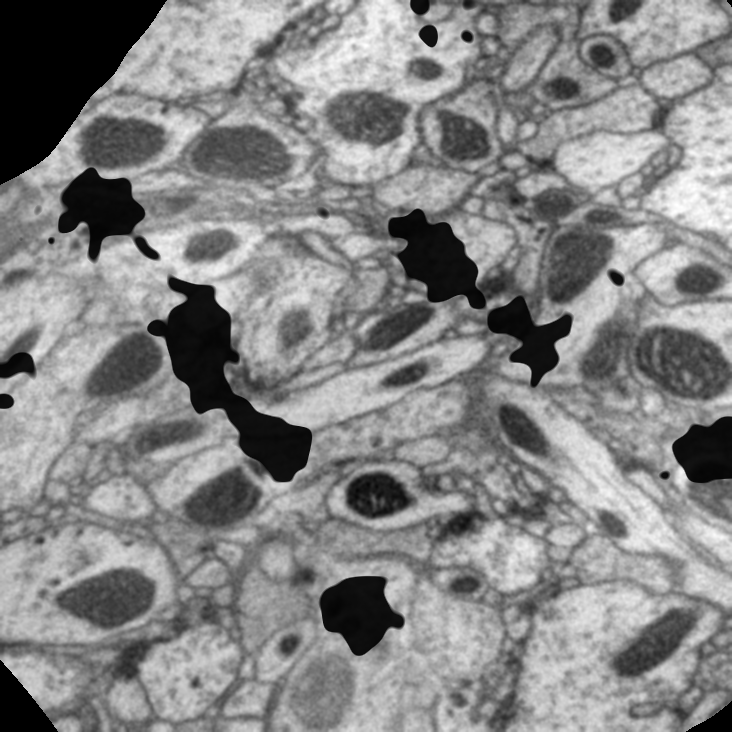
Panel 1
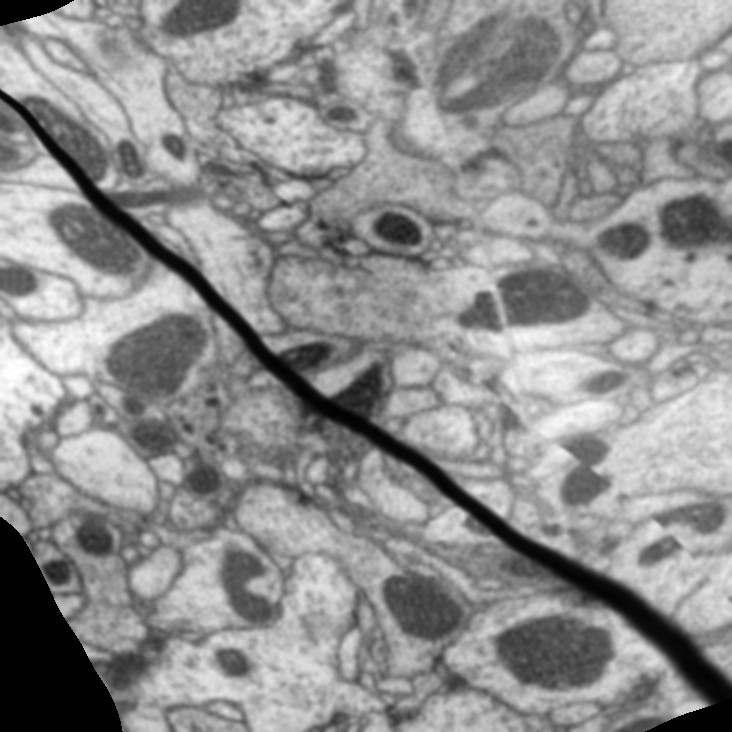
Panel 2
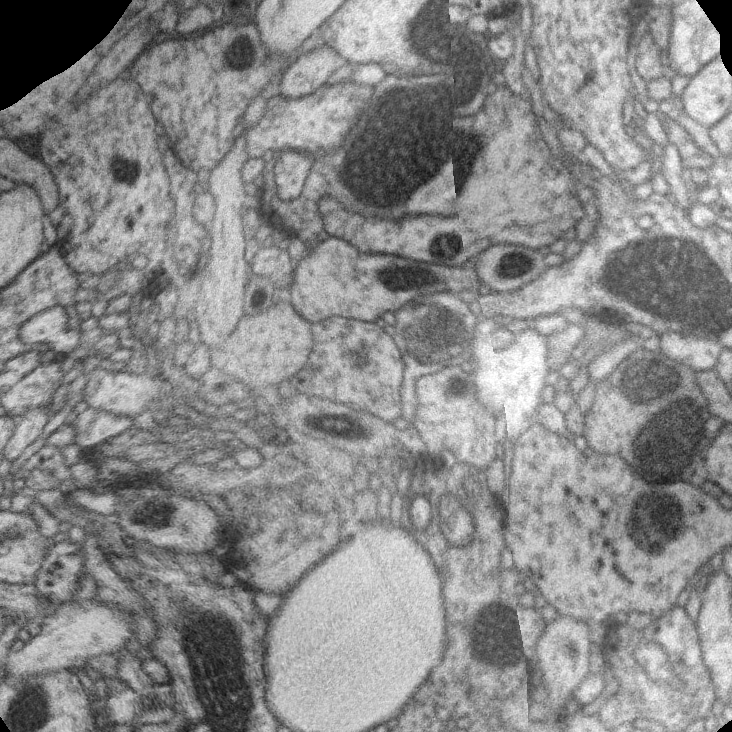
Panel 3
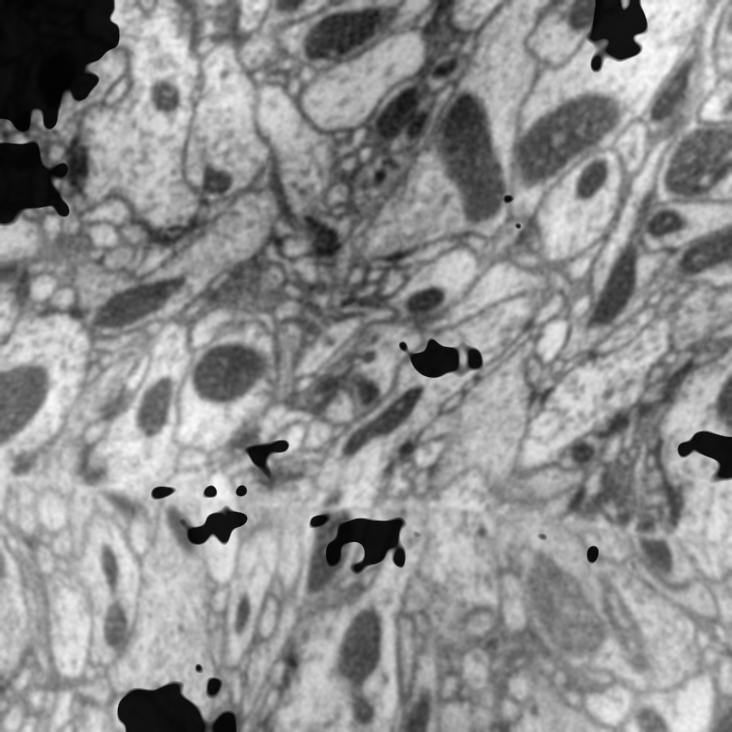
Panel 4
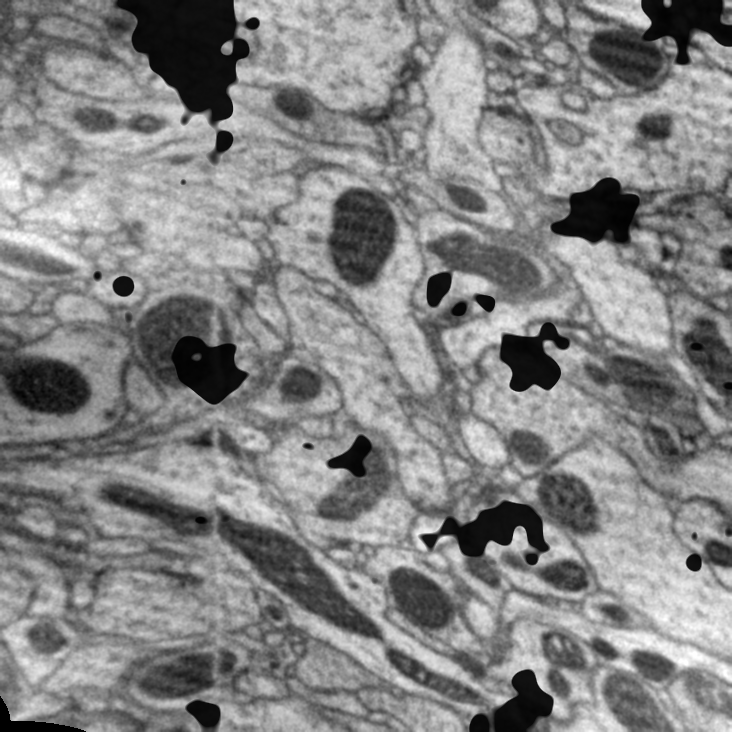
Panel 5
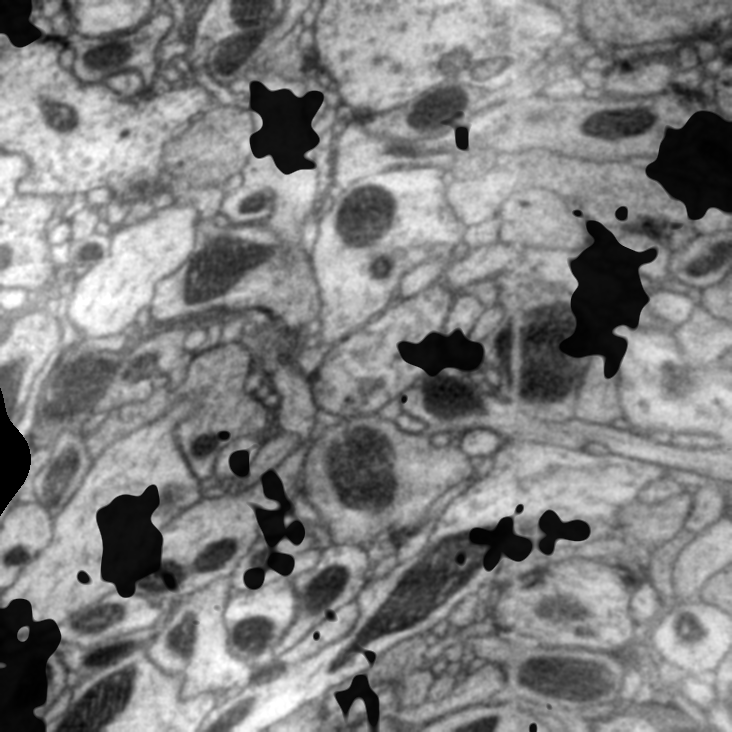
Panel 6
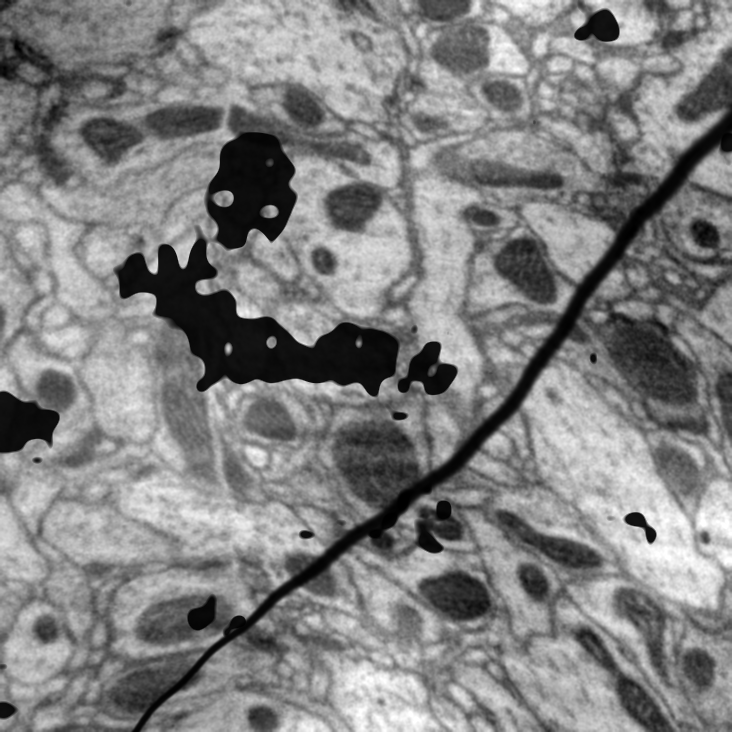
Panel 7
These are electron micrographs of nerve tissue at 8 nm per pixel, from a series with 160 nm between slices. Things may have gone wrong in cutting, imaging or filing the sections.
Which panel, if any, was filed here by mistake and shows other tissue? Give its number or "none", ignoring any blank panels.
3

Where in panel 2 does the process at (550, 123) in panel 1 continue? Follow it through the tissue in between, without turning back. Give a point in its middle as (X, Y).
(50, 499)

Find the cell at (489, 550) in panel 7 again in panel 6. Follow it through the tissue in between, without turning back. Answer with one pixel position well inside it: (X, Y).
(193, 643)

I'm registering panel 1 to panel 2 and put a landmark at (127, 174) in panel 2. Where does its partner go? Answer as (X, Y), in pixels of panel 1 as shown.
(657, 488)

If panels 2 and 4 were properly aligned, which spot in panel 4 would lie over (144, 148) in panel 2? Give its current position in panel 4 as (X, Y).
(689, 235)

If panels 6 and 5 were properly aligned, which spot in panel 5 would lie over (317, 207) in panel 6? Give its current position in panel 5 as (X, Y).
(414, 207)

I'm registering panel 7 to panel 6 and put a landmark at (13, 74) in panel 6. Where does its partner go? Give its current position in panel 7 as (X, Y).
(727, 76)

